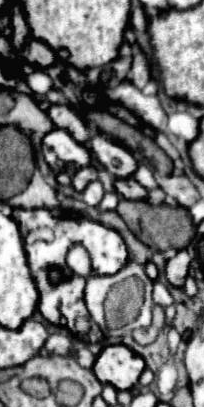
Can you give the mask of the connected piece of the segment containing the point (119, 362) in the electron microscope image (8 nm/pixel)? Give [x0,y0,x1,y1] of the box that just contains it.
[92,345,146,389]

